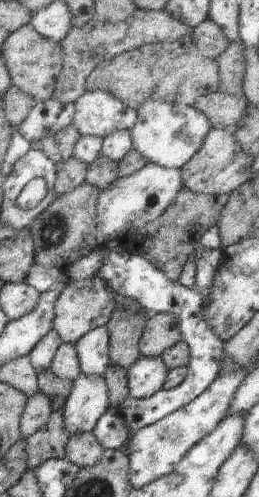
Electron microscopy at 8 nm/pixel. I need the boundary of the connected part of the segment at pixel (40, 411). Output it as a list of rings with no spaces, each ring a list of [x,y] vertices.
[[[38,391],[34,396],[27,398],[22,418],[20,420],[20,434],[27,439],[48,424],[53,412],[50,399]]]

